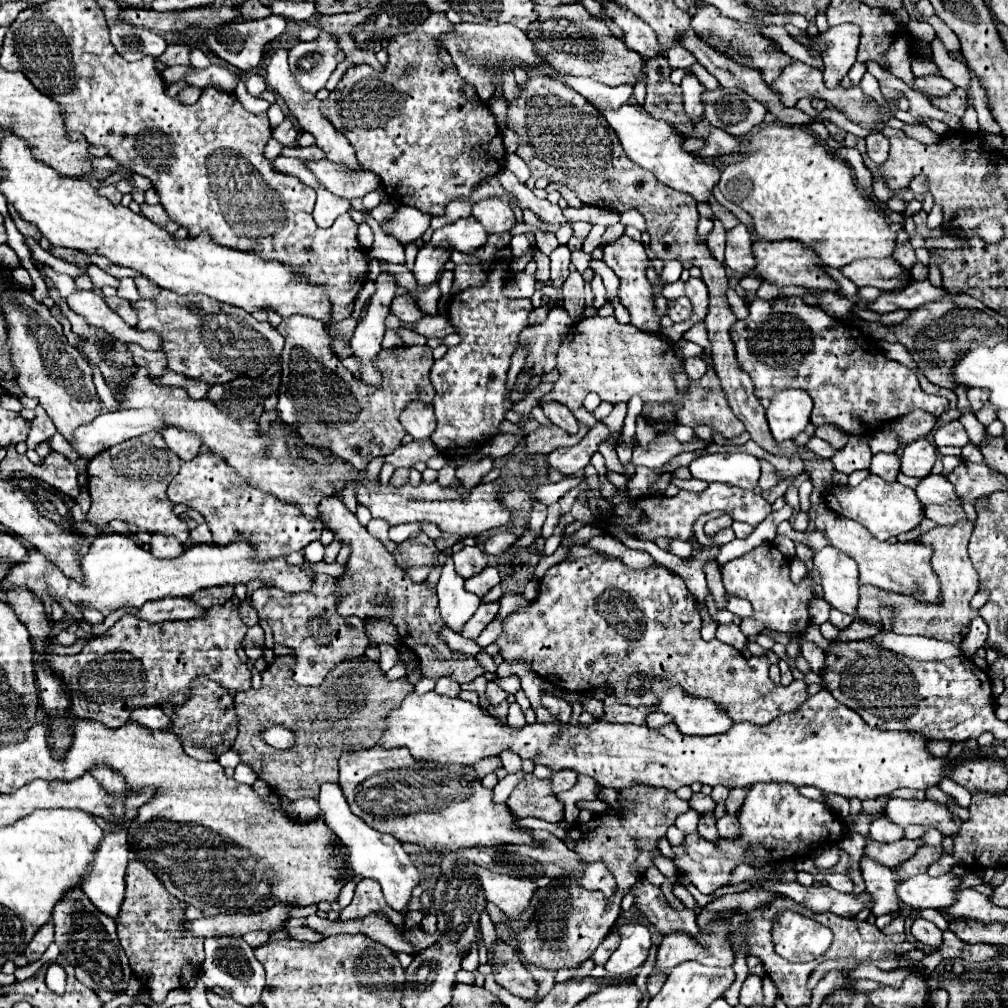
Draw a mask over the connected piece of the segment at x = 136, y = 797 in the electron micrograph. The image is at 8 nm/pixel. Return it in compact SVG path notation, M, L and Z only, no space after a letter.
M146 788L144 792L140 794L132 794L128 792L126 798L124 798L124 804L126 804L126 812L124 812L124 820L132 820L136 816L136 808L140 804L144 804L144 800L148 800L148 796L152 794L152 788Z

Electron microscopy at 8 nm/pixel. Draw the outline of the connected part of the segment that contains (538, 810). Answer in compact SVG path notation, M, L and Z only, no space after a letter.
M528 774L506 800L508 810L514 816L534 816L546 822L560 822L564 816L564 806L556 796L552 796L548 780L550 778L538 780Z

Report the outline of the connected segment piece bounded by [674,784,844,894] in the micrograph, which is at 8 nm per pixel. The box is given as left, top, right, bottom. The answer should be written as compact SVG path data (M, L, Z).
M752 784L740 809L742 834L736 840L722 840L714 846L702 840L696 832L686 836L686 842L674 848L674 864L680 874L688 874L692 884L702 894L712 894L718 886L728 884L730 870L738 864L752 864L756 868L788 856L810 856L824 844L838 842L844 836L844 824L824 802L810 800L792 784Z

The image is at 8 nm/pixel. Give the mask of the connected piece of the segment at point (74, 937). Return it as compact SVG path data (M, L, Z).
M80 886L70 888L60 902L56 902L52 912L52 922L56 926L56 938L60 952L74 966L76 978L92 988L102 1002L110 1002L120 992L126 992L128 976L132 970L128 966L128 958L120 948L120 940L116 934L116 922L110 916L104 916L82 892Z

